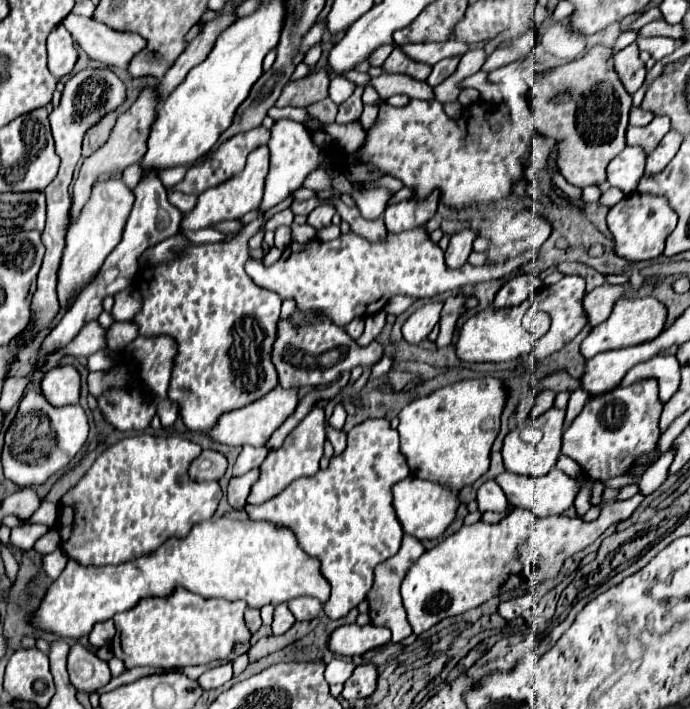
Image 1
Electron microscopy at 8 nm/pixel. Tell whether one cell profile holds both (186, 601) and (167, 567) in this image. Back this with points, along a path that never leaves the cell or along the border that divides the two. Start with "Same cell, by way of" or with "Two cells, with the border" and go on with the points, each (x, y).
Two cells, with the border (128, 609), (134, 607), (141, 599), (170, 595), (180, 586), (193, 593), (202, 595), (204, 598), (225, 598), (229, 601), (241, 600)

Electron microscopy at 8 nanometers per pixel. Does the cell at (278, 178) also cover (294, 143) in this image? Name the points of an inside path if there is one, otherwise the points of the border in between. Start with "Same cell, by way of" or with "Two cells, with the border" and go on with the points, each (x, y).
Same cell, by way of (283, 159)

